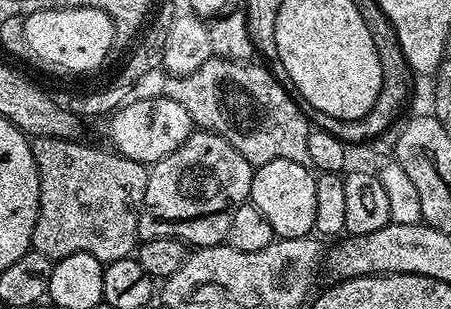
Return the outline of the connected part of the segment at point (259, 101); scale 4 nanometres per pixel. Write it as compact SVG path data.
M216 56L208 58L203 68L187 76L169 76L163 89L164 97L183 104L193 118L194 127L223 136L254 168L271 160L291 160L311 167L311 152L307 152L311 122L305 119L306 111L288 89L285 91L277 83L271 71L255 63L253 60L232 62Z

